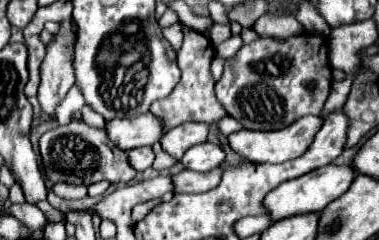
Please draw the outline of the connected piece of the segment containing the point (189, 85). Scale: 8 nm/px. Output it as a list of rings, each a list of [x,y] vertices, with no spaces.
[[[183,24],[183,46],[177,54],[177,64],[181,68],[181,80],[167,98],[151,104],[151,114],[155,114],[163,122],[163,128],[171,130],[173,126],[179,126],[179,124],[189,122],[189,120],[213,124],[225,116],[223,106],[215,98],[215,90],[213,90],[215,82],[213,82],[211,72],[209,72],[213,58],[215,58],[215,52],[213,52],[211,42],[201,32],[195,32],[193,28]]]

